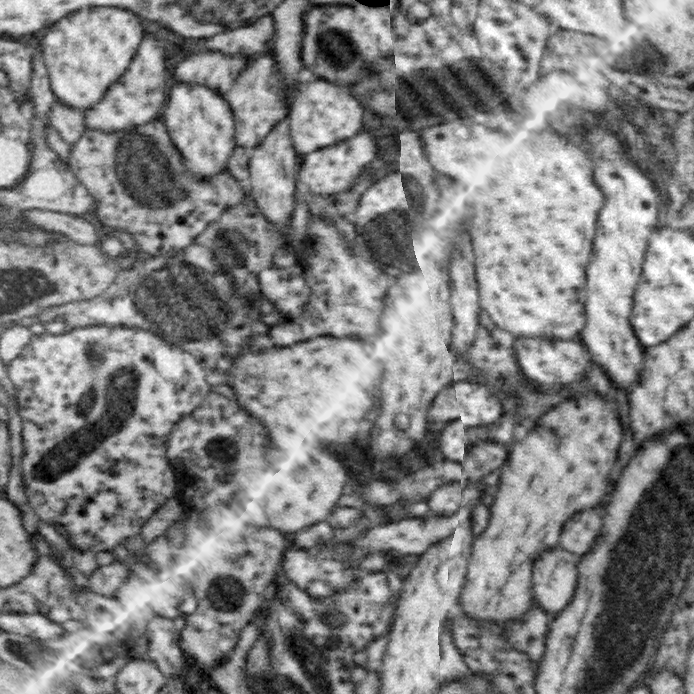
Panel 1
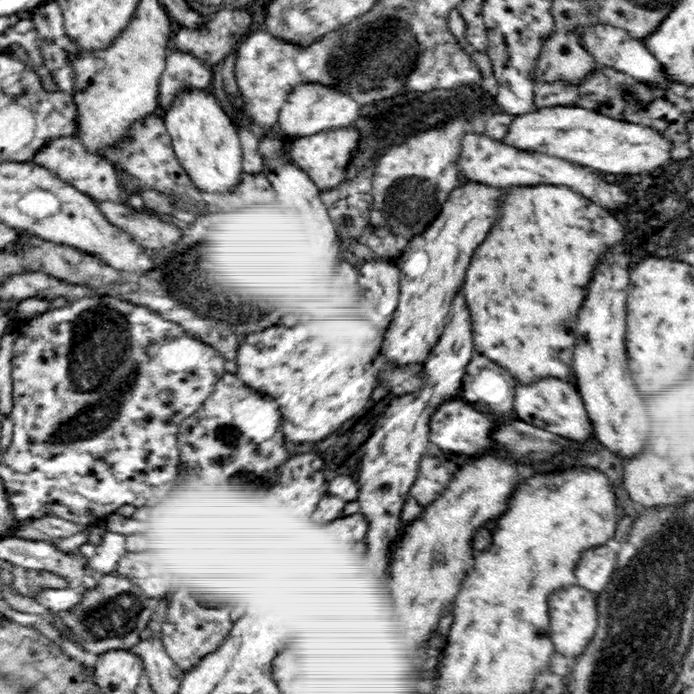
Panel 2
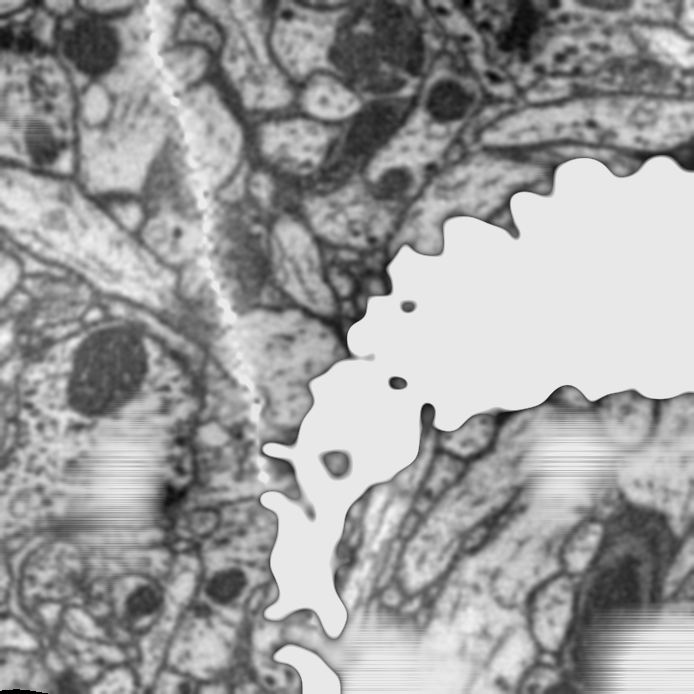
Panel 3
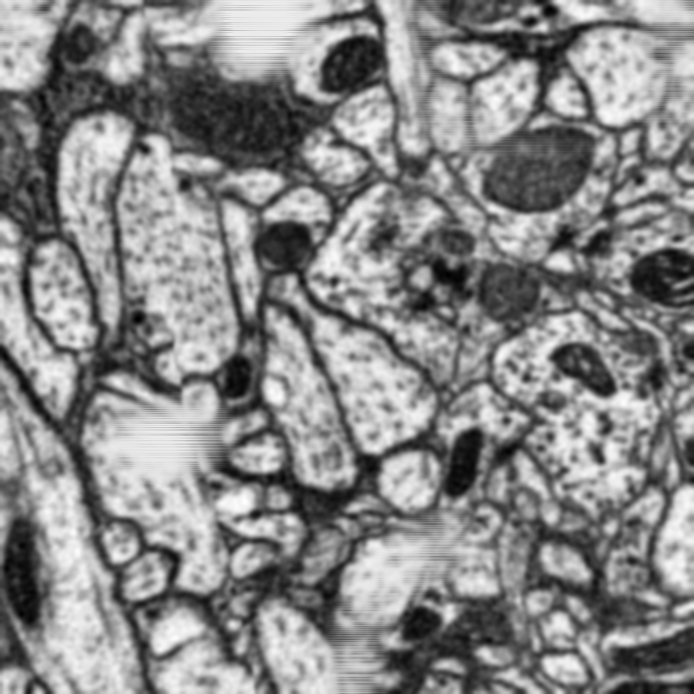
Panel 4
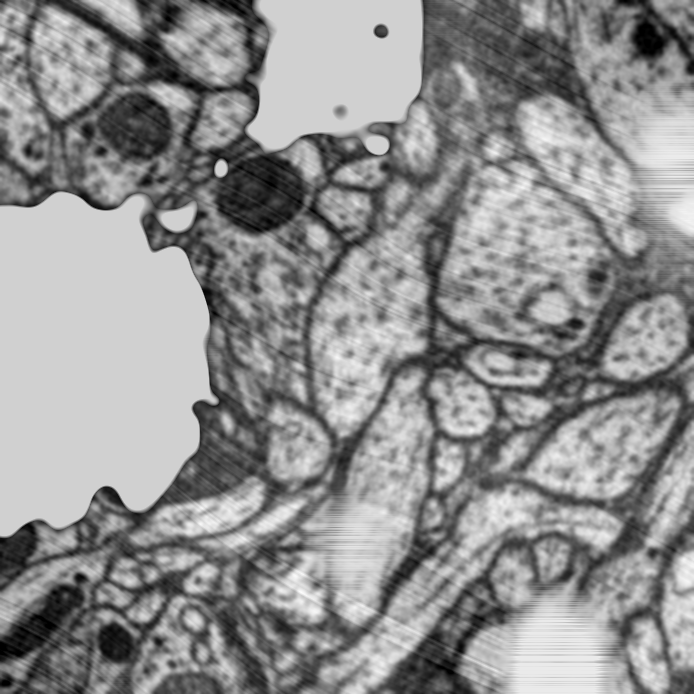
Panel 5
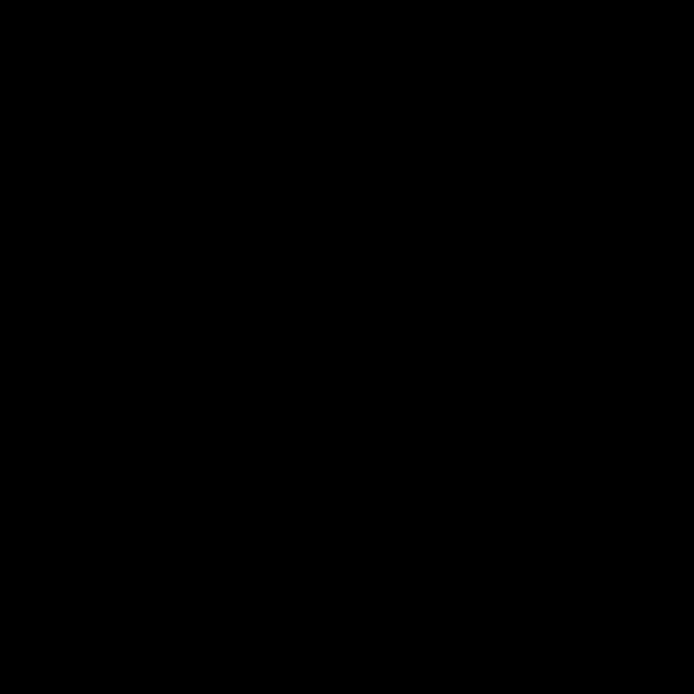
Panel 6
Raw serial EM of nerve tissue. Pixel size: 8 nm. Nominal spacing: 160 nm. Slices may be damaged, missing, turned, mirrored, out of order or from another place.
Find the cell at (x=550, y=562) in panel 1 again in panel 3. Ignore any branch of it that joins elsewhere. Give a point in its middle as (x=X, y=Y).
(x=554, y=603)

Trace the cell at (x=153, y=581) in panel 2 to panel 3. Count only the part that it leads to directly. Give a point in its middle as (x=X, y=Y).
(x=151, y=562)

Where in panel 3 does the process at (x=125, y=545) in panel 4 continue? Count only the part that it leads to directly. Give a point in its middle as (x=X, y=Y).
(x=583, y=547)

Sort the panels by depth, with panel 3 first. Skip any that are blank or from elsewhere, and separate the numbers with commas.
3, 2, 1, 4, 5

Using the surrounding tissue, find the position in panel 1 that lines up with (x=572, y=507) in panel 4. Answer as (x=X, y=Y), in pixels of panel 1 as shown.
(x=123, y=529)

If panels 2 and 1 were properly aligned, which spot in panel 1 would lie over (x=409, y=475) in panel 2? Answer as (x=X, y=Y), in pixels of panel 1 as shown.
(x=429, y=495)

